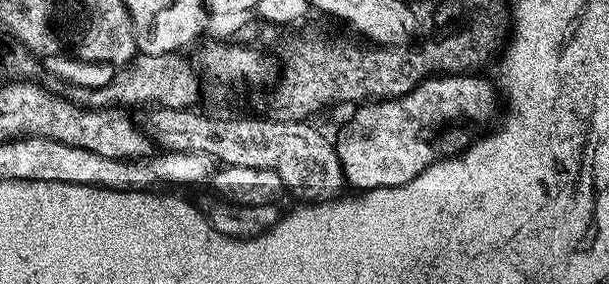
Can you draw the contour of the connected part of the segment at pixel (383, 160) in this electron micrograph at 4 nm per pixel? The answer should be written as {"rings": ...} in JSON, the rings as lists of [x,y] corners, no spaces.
{"rings":[[[476,73],[441,74],[417,84],[412,91],[400,98],[368,101],[357,106],[348,123],[348,128],[335,140],[337,157],[344,170],[344,181],[357,192],[372,191],[376,187],[405,187],[410,180],[418,177],[430,165],[440,159],[455,157],[467,148],[489,126],[492,110],[496,107],[498,91]]]}

